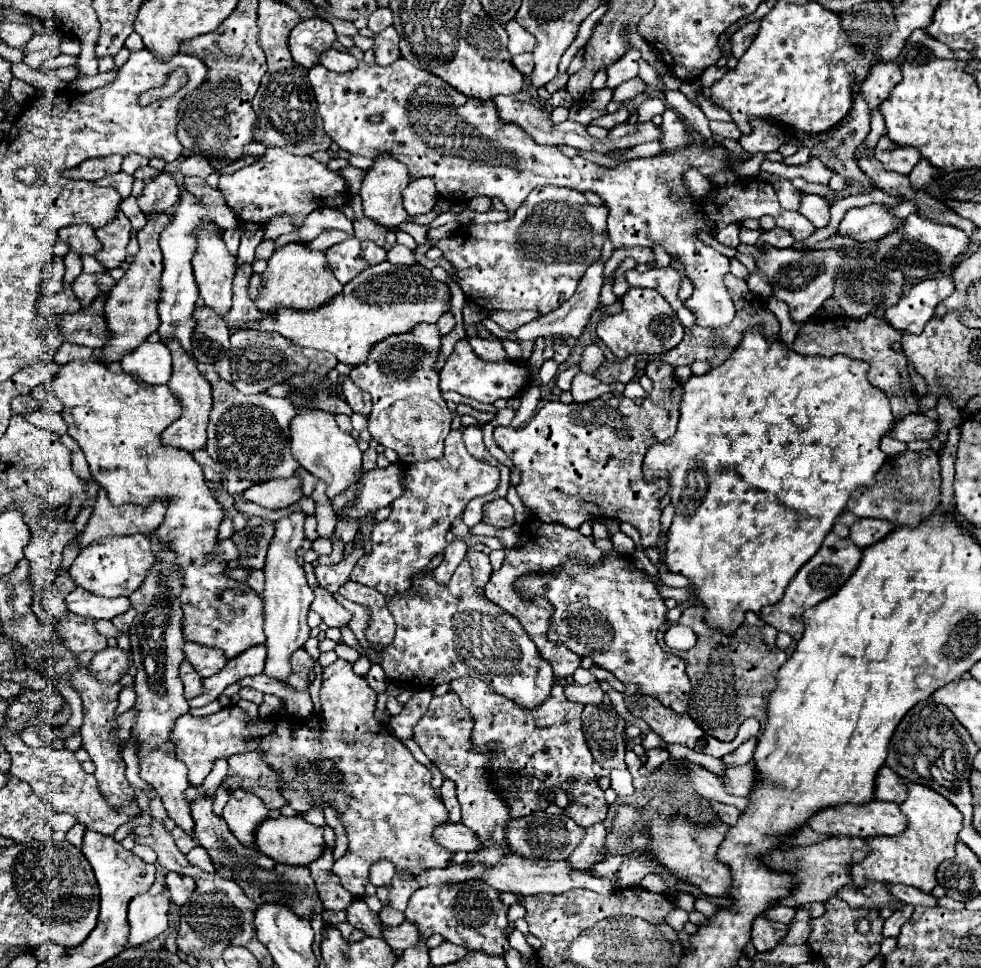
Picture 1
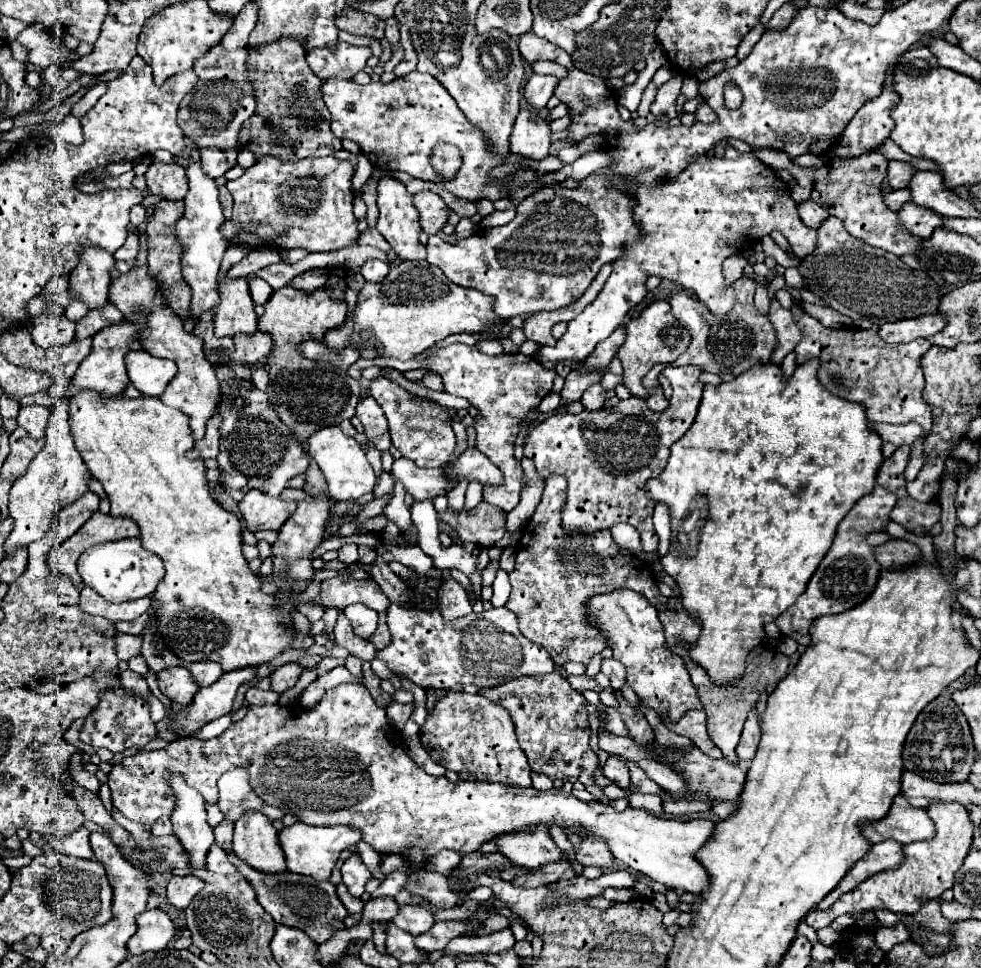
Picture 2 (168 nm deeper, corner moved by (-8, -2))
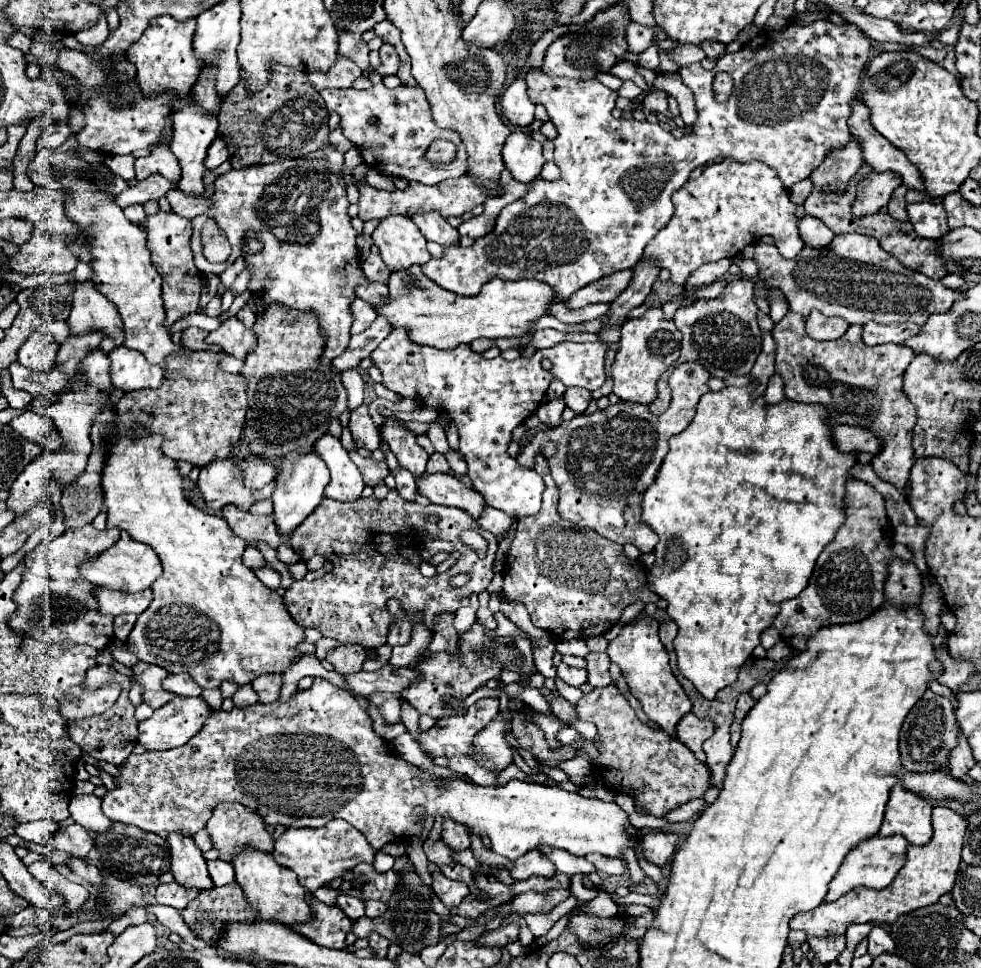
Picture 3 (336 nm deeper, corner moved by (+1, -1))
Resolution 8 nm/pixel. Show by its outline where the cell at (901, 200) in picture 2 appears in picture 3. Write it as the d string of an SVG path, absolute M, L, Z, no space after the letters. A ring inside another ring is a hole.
M903 185L903 205L899 203L899 199L893 195L891 199L889 199L889 203L887 203L887 211L889 211L889 215L891 217L895 217L897 221L907 221L907 211L905 211L905 185Z

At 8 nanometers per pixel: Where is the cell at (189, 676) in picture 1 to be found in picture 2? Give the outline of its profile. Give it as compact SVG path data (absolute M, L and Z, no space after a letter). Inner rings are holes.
M184 666L160 670L156 674L156 678L158 678L160 692L180 706L188 706L192 702L194 694L198 692L198 684L194 684L188 668L184 668Z

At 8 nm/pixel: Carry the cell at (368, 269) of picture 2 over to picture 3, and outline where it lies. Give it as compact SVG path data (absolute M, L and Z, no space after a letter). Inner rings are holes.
M367 279L365 283L361 283L357 287L355 293L363 301L367 301L369 305L381 305L383 299L387 297L387 285L385 283L379 283L379 281L373 281L373 279Z

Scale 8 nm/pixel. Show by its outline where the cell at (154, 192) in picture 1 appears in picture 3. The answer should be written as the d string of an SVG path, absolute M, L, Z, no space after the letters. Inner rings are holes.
M159 145L147 157L141 157L135 161L135 179L143 181L149 175L163 175L173 183L179 181L181 169L167 145Z

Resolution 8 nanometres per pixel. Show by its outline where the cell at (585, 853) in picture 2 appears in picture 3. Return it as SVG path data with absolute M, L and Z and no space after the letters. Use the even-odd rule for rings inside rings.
M589 853L589 855L585 855L585 859L587 859L589 863L593 863L597 871L607 873L607 875L623 875L623 873L627 871L623 859L605 857L605 855L597 855L597 853Z

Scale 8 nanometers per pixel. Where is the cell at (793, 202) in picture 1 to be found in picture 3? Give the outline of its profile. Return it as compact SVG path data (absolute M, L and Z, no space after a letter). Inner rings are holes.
M809 215L799 219L799 233L807 245L819 247L819 249L827 247L835 235L831 229L821 225L821 221L817 221L817 217L809 217Z

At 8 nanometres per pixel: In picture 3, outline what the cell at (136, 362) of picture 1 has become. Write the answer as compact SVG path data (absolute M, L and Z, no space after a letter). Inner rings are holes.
M115 347L109 353L113 385L123 391L157 389L163 383L163 369L149 363L139 351L127 347Z

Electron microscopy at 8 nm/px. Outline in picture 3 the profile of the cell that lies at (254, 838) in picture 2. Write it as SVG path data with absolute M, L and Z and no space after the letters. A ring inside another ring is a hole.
M245 847L241 853L233 855L231 859L237 875L237 883L241 885L247 901L257 907L259 917L263 921L283 921L283 923L295 923L295 921L309 921L311 909L305 901L307 889L299 885L295 873L291 869L285 869L273 861L271 853L257 851L253 847Z

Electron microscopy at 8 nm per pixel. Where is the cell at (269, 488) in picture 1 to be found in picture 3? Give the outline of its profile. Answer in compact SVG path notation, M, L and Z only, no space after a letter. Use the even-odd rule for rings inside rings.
M225 505L221 509L221 515L229 523L233 533L245 539L247 543L265 541L273 549L277 549L283 543L281 535L277 533L273 515L255 515L255 513L237 509L237 505Z

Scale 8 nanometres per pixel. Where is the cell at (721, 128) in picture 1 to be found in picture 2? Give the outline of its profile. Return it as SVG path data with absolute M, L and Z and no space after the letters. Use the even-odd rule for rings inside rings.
M700 102L694 116L698 122L714 122L716 114L714 114L714 110L710 110L710 106L706 106L706 102Z

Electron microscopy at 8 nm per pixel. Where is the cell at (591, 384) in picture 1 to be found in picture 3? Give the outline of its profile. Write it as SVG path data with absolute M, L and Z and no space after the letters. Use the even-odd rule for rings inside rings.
M571 387L565 391L565 403L569 409L573 409L575 413L583 413L587 409L591 401L591 393L587 389L579 389L579 387Z

